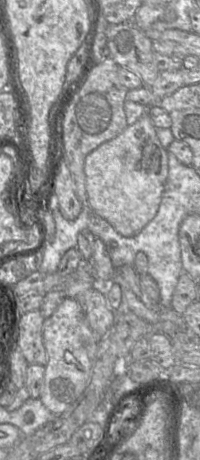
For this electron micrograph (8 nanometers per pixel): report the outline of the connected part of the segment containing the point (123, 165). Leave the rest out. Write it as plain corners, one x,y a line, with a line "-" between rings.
148,115
101,144
84,162
86,191
93,212
125,237
136,236
157,214
168,176
168,154

